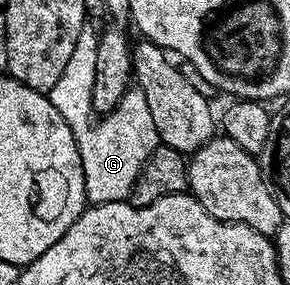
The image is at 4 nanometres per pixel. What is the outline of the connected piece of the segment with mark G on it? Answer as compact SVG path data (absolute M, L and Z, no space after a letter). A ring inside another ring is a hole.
M85 27L82 35L78 35L78 43L74 43L74 55L70 55L70 63L66 63L58 83L54 83L46 96L54 103L54 107L58 107L58 115L66 119L78 143L88 201L92 205L105 205L128 200L134 187L134 179L138 179L138 171L142 171L142 163L150 159L157 145L161 144L161 139L154 127L150 107L146 104L146 95L142 95L138 87L129 88L128 94L118 103L118 107L103 114L97 120L100 121L97 125L92 125L92 88L97 40L97 30Z

